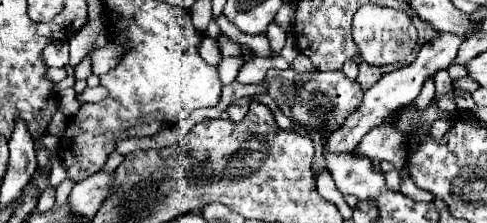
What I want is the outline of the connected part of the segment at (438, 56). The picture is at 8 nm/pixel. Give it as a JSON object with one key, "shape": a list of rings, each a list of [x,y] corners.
{"shape":[[[442,32],[436,40],[426,42],[426,44],[420,48],[420,52],[418,52],[418,56],[416,56],[416,60],[414,60],[412,64],[402,66],[402,68],[398,68],[398,70],[394,70],[394,72],[384,74],[384,76],[374,84],[374,88],[370,88],[370,90],[364,92],[362,104],[346,118],[346,122],[344,122],[338,130],[334,130],[334,132],[330,134],[330,138],[328,138],[328,148],[330,148],[330,152],[350,152],[350,150],[354,150],[354,148],[360,144],[360,140],[362,140],[364,134],[368,134],[372,128],[376,128],[378,124],[384,122],[384,116],[386,116],[388,112],[400,110],[400,108],[406,108],[408,104],[412,104],[412,102],[416,100],[416,96],[420,94],[424,82],[426,82],[428,78],[432,78],[438,70],[446,70],[446,68],[454,62],[454,56],[456,56],[458,46],[460,46],[462,42],[464,42],[464,40],[458,40],[458,36],[450,36],[450,34],[444,34],[444,32]]]}

